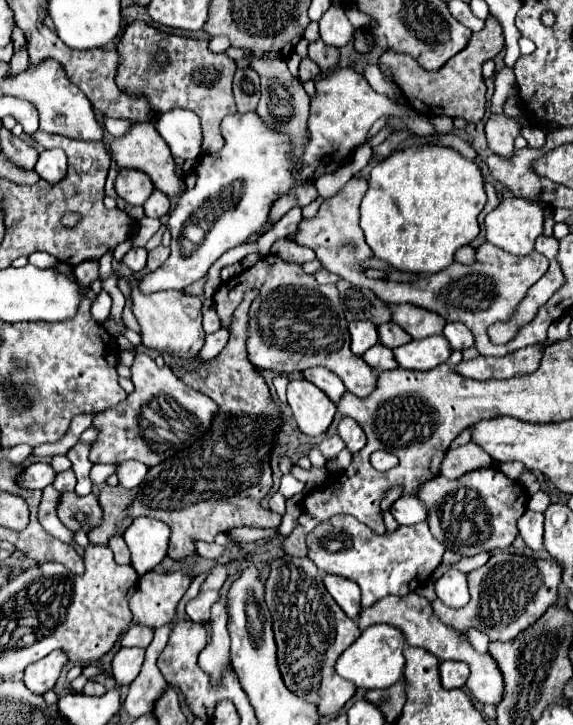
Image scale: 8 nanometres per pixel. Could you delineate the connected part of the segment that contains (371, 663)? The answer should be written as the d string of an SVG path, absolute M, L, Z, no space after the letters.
M370 625L362 635L340 655L336 661L336 673L346 681L352 681L356 687L364 689L384 689L402 681L404 673L404 635L398 627L392 625Z

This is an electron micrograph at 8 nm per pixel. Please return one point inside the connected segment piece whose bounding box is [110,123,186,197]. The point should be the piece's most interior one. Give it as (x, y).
(142, 148)

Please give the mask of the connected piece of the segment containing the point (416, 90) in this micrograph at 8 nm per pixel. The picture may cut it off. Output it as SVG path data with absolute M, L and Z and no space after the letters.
M496 17L486 19L486 27L478 33L472 33L470 43L454 55L446 67L438 71L426 71L422 69L416 59L404 53L386 51L380 57L380 65L388 67L394 73L394 79L404 93L406 101L414 111L418 111L424 117L436 117L436 115L448 115L448 117L464 117L468 123L478 123L486 109L486 97L484 97L484 77L482 77L482 65L490 59L494 59L504 47L504 35L502 27Z

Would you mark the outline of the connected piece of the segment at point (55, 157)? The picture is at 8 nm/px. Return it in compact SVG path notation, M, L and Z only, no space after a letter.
M60 149L40 151L34 169L36 169L38 175L40 175L42 179L46 179L48 183L58 183L58 181L62 181L64 175L66 175L66 169L68 169L64 151L60 151Z

